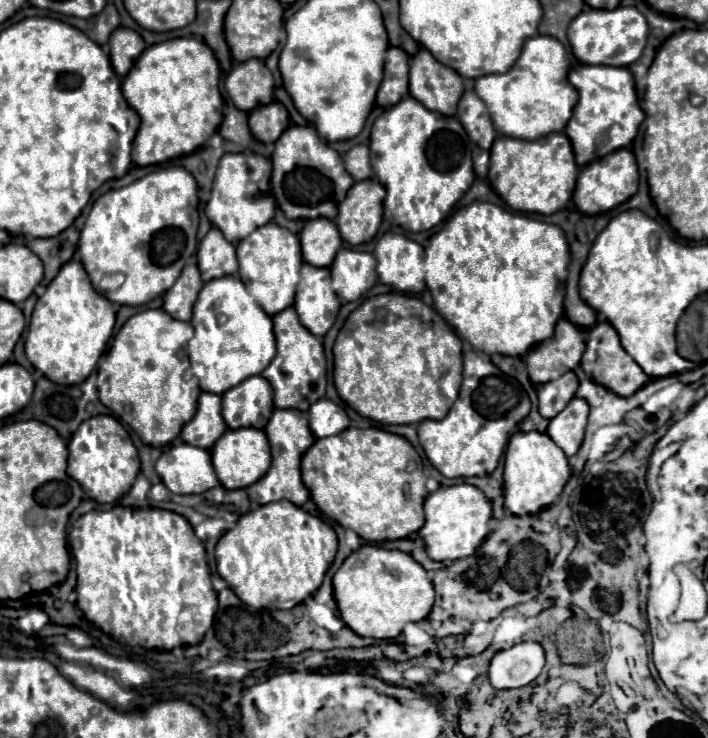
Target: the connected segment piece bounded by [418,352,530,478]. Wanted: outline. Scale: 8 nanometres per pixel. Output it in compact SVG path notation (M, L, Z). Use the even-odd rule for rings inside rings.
M468 352L464 356L464 382L460 388L460 396L452 404L450 412L442 420L422 420L418 424L418 440L426 452L426 458L432 466L442 472L446 478L470 478L470 476L488 476L498 466L498 460L508 444L508 438L518 430L520 422L530 412L530 400L524 396L520 402L510 404L510 410L496 420L488 420L480 416L472 403L472 392L478 388L482 378L492 376L492 368L496 368L490 360L482 358L478 352Z

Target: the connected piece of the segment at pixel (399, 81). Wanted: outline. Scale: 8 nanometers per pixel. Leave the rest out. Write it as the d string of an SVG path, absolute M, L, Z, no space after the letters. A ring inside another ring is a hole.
M388 40L388 50L382 64L382 82L376 90L374 106L394 106L396 102L400 102L400 98L408 96L408 62L410 56L404 50L390 46Z

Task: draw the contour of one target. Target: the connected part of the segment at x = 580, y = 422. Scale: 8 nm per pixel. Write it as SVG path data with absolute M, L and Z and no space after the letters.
M572 398L568 406L550 420L546 434L564 450L566 456L574 456L582 444L588 410L588 402L584 402L582 398Z

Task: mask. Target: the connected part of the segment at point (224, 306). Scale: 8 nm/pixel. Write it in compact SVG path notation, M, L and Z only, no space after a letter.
M222 276L206 282L198 294L190 322L194 326L194 338L188 342L188 354L192 372L198 376L204 392L224 394L244 378L260 374L276 356L272 318L246 292L238 276Z

